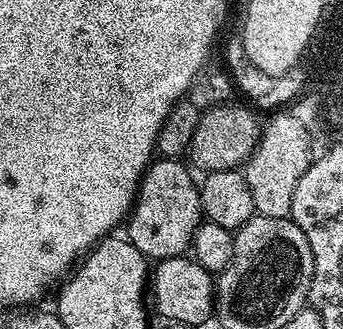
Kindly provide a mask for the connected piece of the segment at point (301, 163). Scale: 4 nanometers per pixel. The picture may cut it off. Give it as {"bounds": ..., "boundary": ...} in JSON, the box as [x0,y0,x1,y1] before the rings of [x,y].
{"bounds":[244,113,309,219],"boundary":[[[277,113],[271,114],[270,117],[270,124],[261,128],[256,149],[244,164],[244,174],[248,181],[248,189],[252,189],[252,205],[255,212],[264,217],[288,219],[296,185],[300,185],[300,177],[304,177],[304,173],[309,169],[306,165],[309,148],[306,133],[298,122],[281,118]]]}

